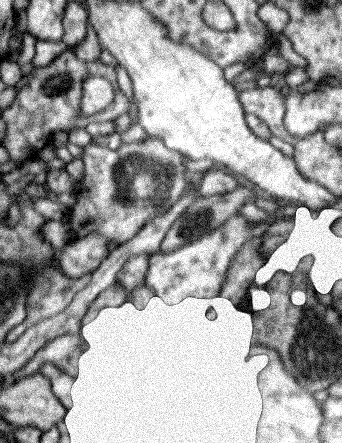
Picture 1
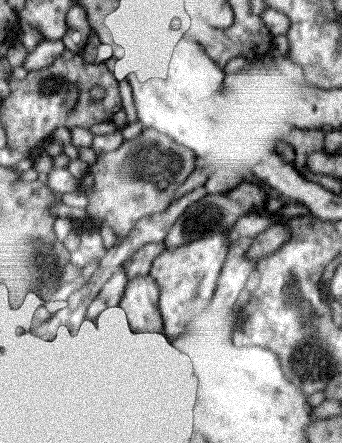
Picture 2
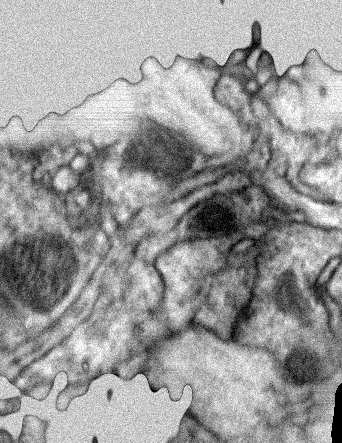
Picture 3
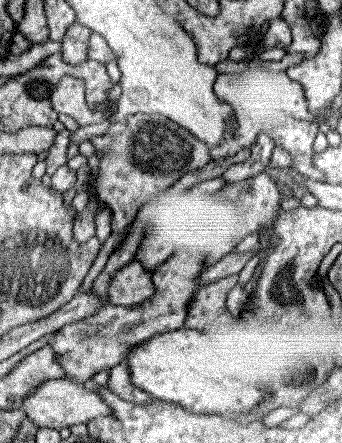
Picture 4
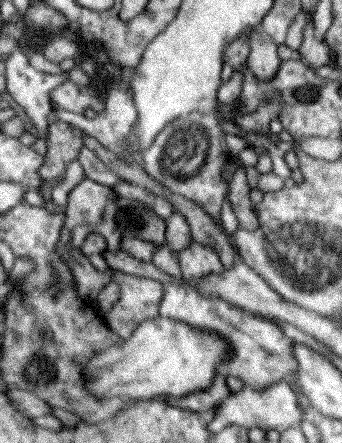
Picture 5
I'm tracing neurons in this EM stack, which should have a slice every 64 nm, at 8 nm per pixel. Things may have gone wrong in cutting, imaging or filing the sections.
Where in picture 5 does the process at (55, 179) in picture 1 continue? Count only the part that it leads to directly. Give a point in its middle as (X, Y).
(268, 182)

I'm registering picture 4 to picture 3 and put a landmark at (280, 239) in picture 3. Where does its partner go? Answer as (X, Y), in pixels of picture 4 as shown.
(284, 228)

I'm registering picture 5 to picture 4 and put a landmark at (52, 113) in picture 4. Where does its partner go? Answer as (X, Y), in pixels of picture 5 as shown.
(285, 120)

